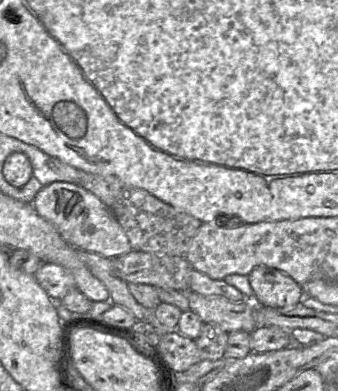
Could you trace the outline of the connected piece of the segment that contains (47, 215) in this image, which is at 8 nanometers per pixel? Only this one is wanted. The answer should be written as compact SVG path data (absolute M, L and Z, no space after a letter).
M56 181L43 186L34 198L33 206L74 248L93 252L108 259L132 250L129 239L113 212L96 195L79 184Z

